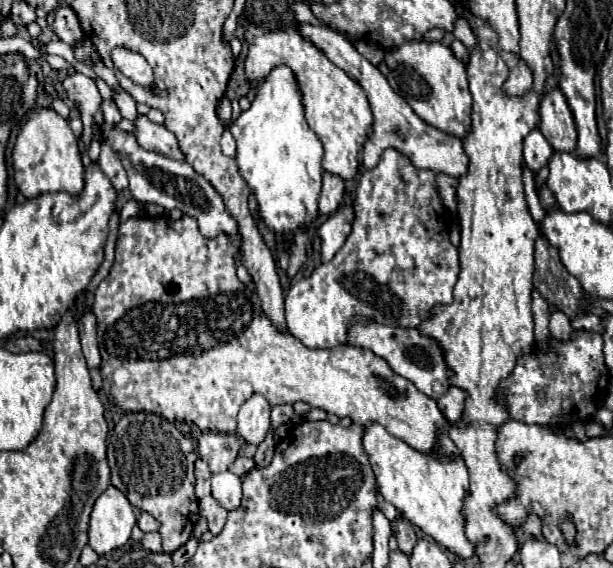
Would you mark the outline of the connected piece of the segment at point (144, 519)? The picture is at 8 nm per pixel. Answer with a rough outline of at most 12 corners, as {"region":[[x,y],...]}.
{"region":[[142,513],[138,527],[144,533],[158,531],[160,523],[150,513]]}

